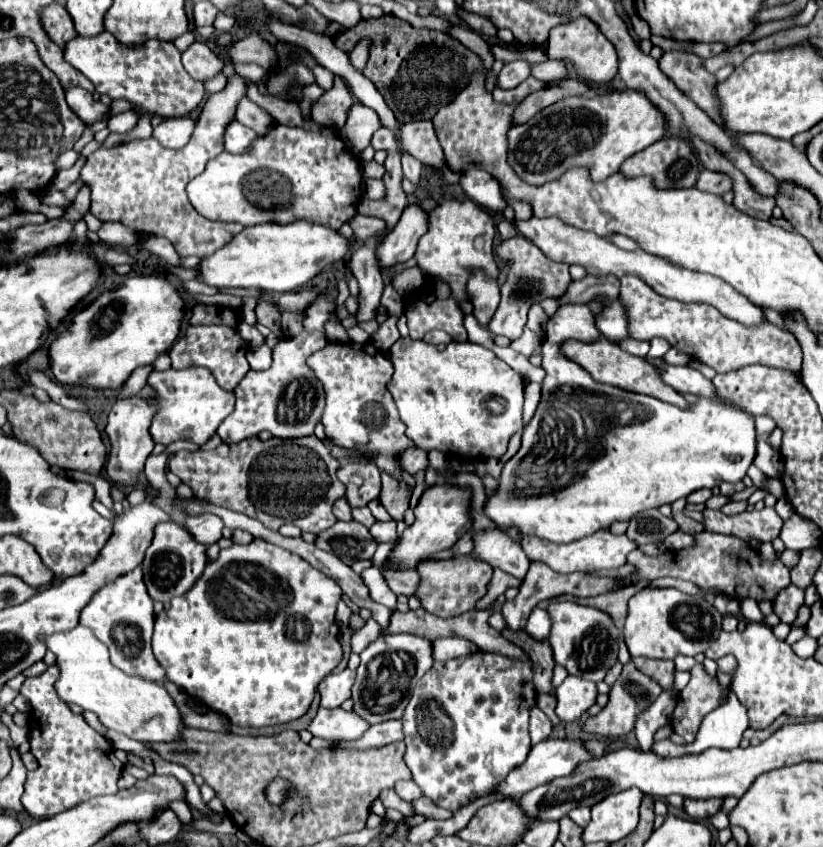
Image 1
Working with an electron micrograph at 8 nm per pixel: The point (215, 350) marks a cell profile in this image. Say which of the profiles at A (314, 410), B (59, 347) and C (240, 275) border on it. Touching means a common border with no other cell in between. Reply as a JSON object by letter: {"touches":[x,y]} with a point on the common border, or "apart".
{"A":{"touches":[240,380]},"B":{"touches":[172,344]},"C":"apart"}

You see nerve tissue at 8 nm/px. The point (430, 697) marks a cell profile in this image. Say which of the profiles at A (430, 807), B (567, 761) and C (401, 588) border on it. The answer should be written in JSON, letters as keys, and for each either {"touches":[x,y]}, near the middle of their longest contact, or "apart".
{"A":{"touches":[437,804]},"B":{"touches":[513,769]},"C":"apart"}

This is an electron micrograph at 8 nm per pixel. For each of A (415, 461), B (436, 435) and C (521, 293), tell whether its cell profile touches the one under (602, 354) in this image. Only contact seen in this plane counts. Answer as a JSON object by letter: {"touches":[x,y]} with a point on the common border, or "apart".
{"A":"apart","B":"apart","C":"apart"}

